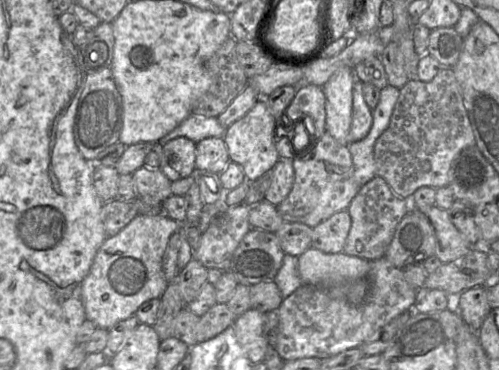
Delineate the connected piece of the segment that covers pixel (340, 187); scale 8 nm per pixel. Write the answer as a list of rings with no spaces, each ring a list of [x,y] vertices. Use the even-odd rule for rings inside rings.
[[[327,131],[308,154],[293,160],[294,183],[288,196],[277,205],[284,222],[303,223],[311,228],[336,212],[346,210],[362,186],[355,181],[348,146],[339,144]]]

